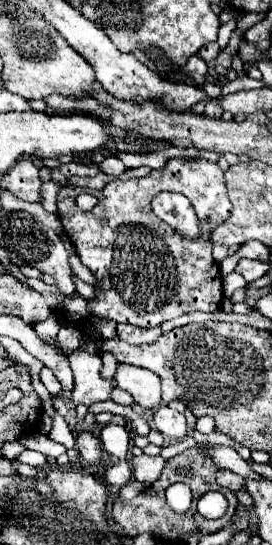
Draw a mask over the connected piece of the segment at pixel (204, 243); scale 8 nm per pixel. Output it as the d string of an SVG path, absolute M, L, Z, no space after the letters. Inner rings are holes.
M171 158L165 168L153 170L145 178L131 178L127 182L113 180L103 190L95 190L93 196L99 198L99 204L91 212L83 212L75 202L75 198L81 192L89 194L89 188L77 188L69 184L61 186L59 198L57 198L57 210L59 210L61 224L71 244L75 246L75 254L81 258L83 266L87 266L97 278L95 298L87 302L87 310L91 316L109 318L115 322L133 324L141 328L155 328L163 324L165 320L183 316L187 312L195 312L195 310L215 312L221 308L223 280L221 280L219 264L215 264L211 256L209 234L231 216L233 206L227 198L225 178L223 178L223 170L219 168L219 164L209 162L205 158L193 158L193 160ZM163 190L185 194L191 200L195 214L199 218L199 226L203 230L203 234L197 240L183 238L175 228L171 228L169 224L165 224L161 218L153 214L151 200Z

